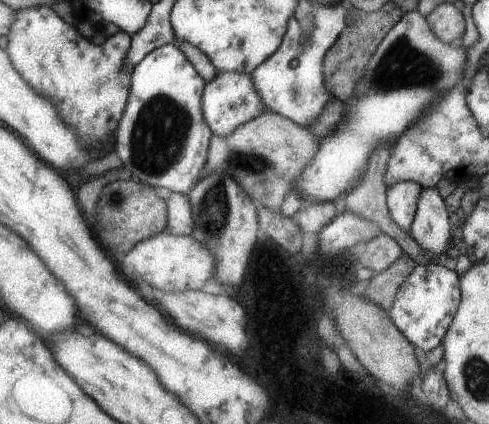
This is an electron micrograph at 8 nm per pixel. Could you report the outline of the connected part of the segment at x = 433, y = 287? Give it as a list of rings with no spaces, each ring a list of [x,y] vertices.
[[[440,263],[416,265],[406,282],[394,296],[390,316],[402,334],[418,348],[425,352],[440,346],[449,331],[450,323],[457,315],[460,304],[460,282],[456,271],[448,269]]]

